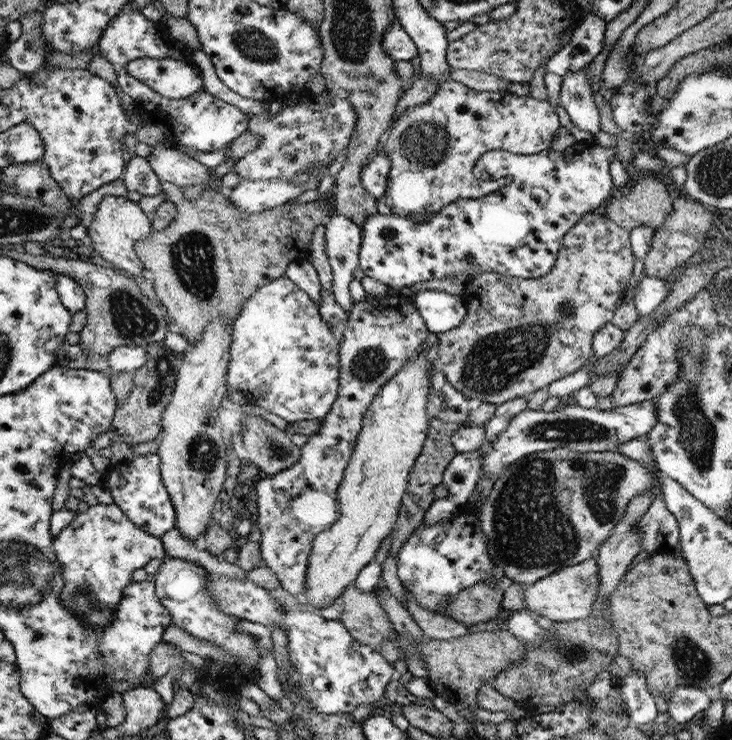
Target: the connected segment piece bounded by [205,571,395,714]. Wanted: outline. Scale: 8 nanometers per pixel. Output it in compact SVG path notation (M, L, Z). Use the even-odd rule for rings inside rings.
M207 571L205 572L205 590L207 594L216 602L218 610L224 614L232 614L236 618L244 618L250 622L264 624L272 629L283 628L288 638L288 651L290 653L290 661L296 667L296 681L300 683L300 691L302 697L308 699L308 703L312 703L312 709L324 714L338 714L352 712L361 704L376 704L384 701L384 691L390 677L395 672L390 665L378 652L372 647L360 645L357 640L353 640L352 635L346 630L346 627L340 620L326 620L321 614L312 610L300 608L288 609L280 606L275 599L270 596L269 592L257 586L256 583L248 580L231 580L224 576L215 576Z

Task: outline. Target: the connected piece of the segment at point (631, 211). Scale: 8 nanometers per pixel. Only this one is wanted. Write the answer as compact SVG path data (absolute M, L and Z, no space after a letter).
M633 174L631 185L632 190L646 192L632 192L627 197L612 196L604 214L628 232L638 225L650 225L654 232L658 231L673 209L673 198L668 194L662 180L651 175Z

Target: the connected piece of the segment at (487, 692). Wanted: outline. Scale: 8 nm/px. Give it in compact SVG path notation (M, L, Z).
M494 682L484 683L478 689L477 705L490 712L510 712L514 721L533 714L533 710L530 708L526 708L498 692L494 687Z

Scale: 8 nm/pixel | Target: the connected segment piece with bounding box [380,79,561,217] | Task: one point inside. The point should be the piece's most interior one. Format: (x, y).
(433, 147)

